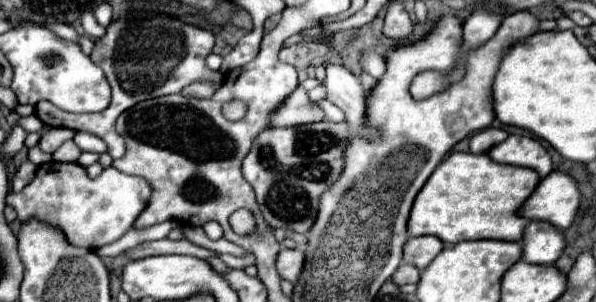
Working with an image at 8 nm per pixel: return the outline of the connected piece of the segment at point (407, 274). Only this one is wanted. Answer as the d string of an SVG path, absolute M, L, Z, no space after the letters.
M401 264L401 266L397 268L397 272L393 274L391 280L393 280L397 286L409 284L409 282L417 284L417 280L419 280L419 270L417 270L413 264Z

